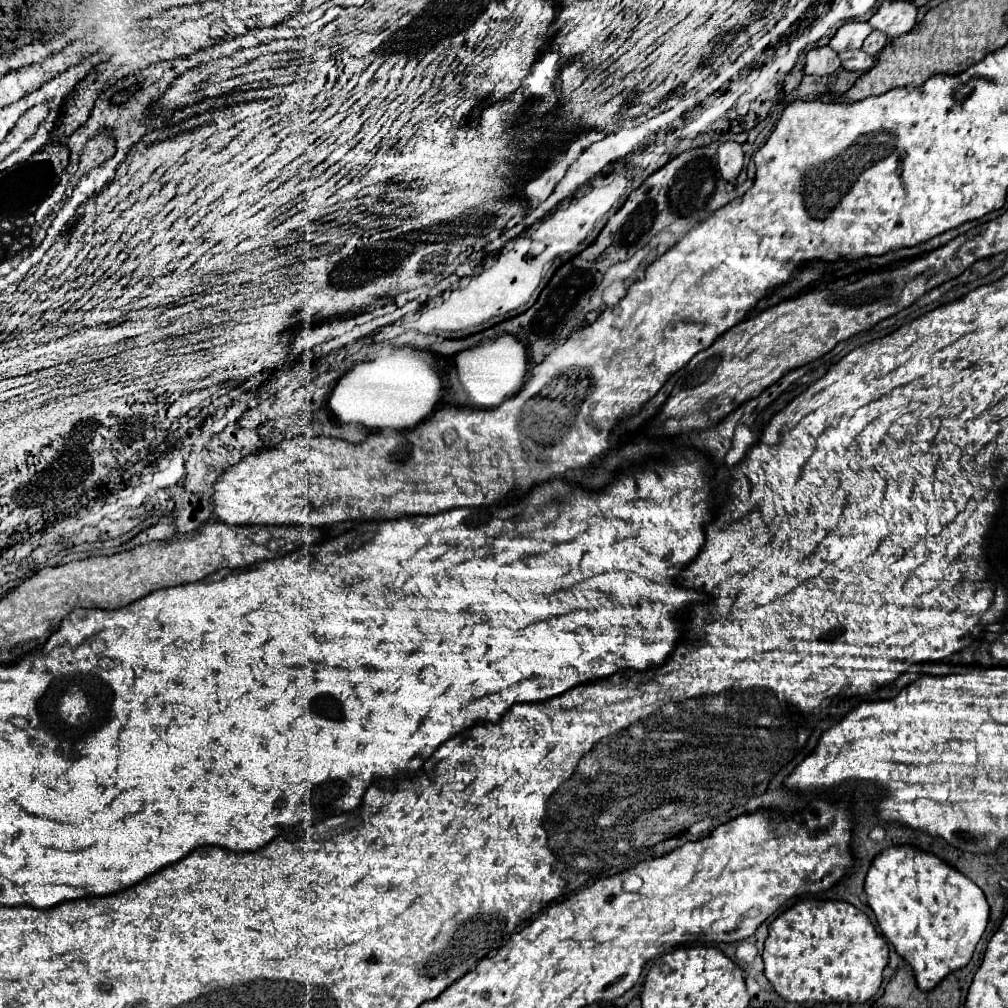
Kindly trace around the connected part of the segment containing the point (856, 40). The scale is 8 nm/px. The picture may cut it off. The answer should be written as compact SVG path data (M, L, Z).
M850 22L844 24L834 38L830 40L830 48L836 52L844 52L844 50L858 50L862 48L862 42L866 40L866 36L872 32L872 26L868 22Z

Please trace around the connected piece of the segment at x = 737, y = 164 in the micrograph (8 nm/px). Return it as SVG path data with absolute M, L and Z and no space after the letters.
M724 142L718 148L718 166L724 180L734 180L744 166L744 150L738 142Z

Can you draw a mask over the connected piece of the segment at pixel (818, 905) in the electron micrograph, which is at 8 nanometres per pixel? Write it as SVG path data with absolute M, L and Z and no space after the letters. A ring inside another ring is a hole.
M802 900L782 912L772 924L764 942L764 974L774 990L788 1002L818 1004L818 1002L846 1002L862 1004L872 998L882 984L882 970L888 966L888 944L876 932L864 912L844 900Z

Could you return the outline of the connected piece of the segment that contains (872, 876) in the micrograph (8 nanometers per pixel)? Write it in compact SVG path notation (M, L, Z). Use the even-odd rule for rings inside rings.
M916 846L880 852L870 864L864 892L882 934L912 966L920 990L932 990L950 972L964 968L988 924L984 892L968 876Z

